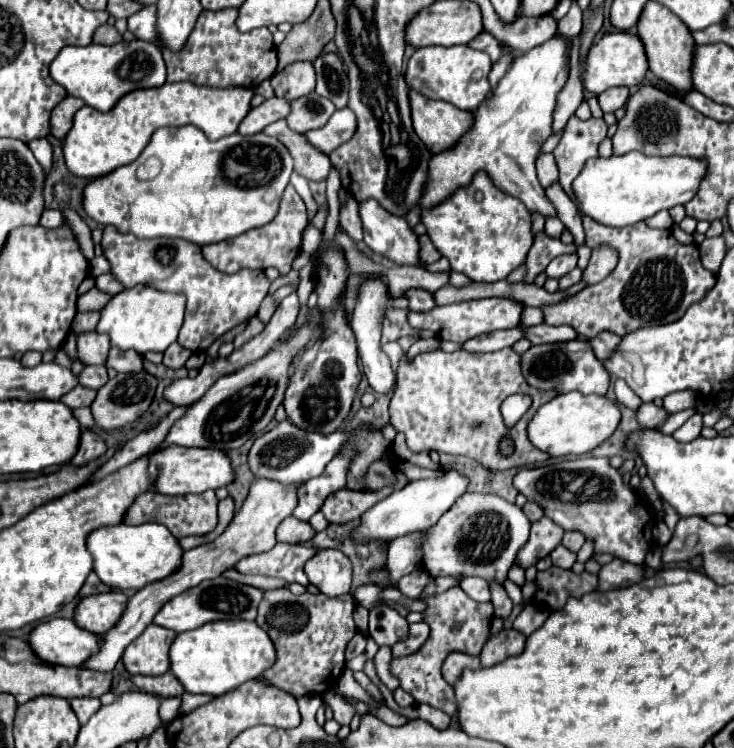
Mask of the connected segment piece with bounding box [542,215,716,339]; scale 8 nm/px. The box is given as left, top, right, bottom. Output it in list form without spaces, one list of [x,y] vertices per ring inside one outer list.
[[[582,215],[582,221],[586,245],[596,247],[596,243],[608,243],[618,249],[620,261],[600,283],[586,287],[564,303],[544,307],[544,323],[548,325],[570,325],[586,339],[594,339],[602,331],[622,337],[642,327],[680,319],[690,303],[702,299],[716,283],[716,275],[702,267],[698,247],[680,245],[668,229],[652,229],[644,221],[630,227],[606,227],[586,215]]]

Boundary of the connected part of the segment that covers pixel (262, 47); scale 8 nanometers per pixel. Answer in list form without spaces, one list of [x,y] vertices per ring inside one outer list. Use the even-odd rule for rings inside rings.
[[[238,9],[202,11],[192,35],[188,37],[188,41],[180,51],[174,53],[168,47],[160,47],[168,67],[168,83],[192,81],[200,85],[216,85],[216,87],[240,85],[256,89],[262,81],[270,79],[278,65],[278,53],[272,41],[272,33],[266,27],[240,33],[236,27],[236,17]]]

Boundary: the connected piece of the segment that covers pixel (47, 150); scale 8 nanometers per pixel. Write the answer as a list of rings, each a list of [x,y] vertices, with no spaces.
[[[34,139],[32,143],[28,143],[28,147],[32,149],[32,153],[38,159],[40,167],[44,169],[44,173],[48,175],[52,169],[52,145],[48,143],[48,139]]]

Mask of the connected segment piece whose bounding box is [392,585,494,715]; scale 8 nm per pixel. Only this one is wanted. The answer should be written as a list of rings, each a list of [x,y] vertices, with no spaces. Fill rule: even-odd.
[[[459,585],[448,589],[446,593],[428,597],[426,603],[428,609],[424,611],[424,617],[426,623],[430,625],[430,637],[416,655],[392,659],[392,673],[400,679],[400,687],[408,691],[416,703],[426,703],[444,711],[446,715],[454,715],[456,713],[454,689],[442,679],[440,667],[444,659],[454,651],[466,655],[480,655],[484,643],[490,637],[490,621],[494,617],[494,607],[492,603],[472,601]]]

